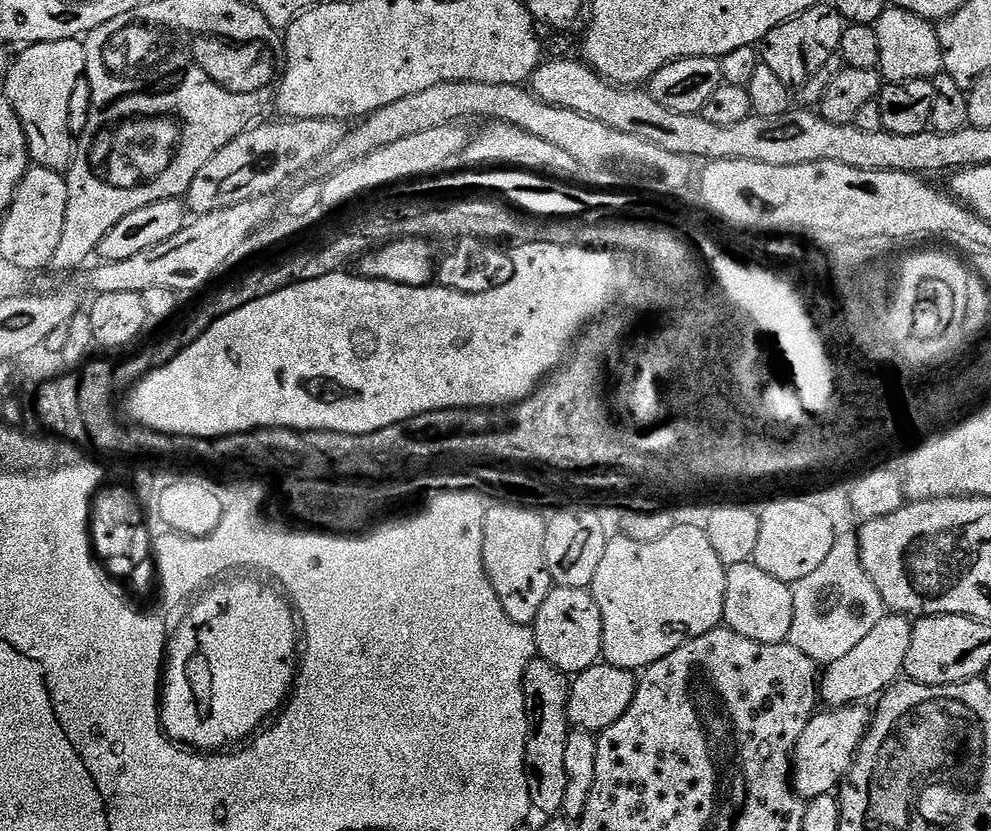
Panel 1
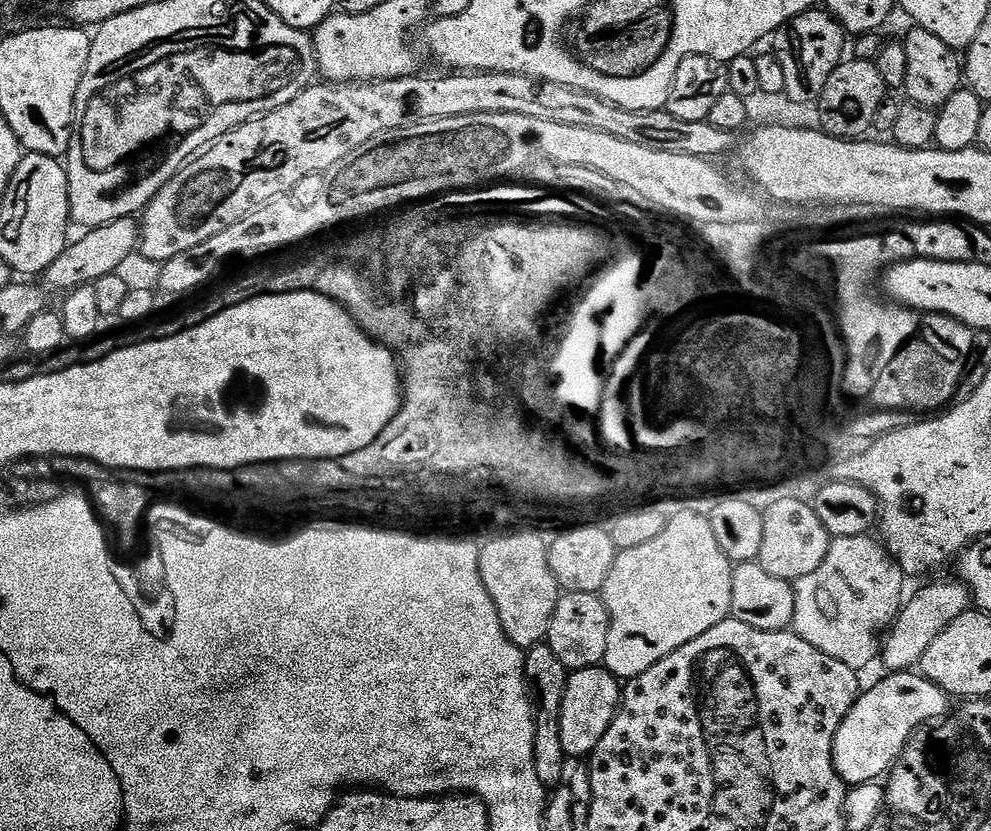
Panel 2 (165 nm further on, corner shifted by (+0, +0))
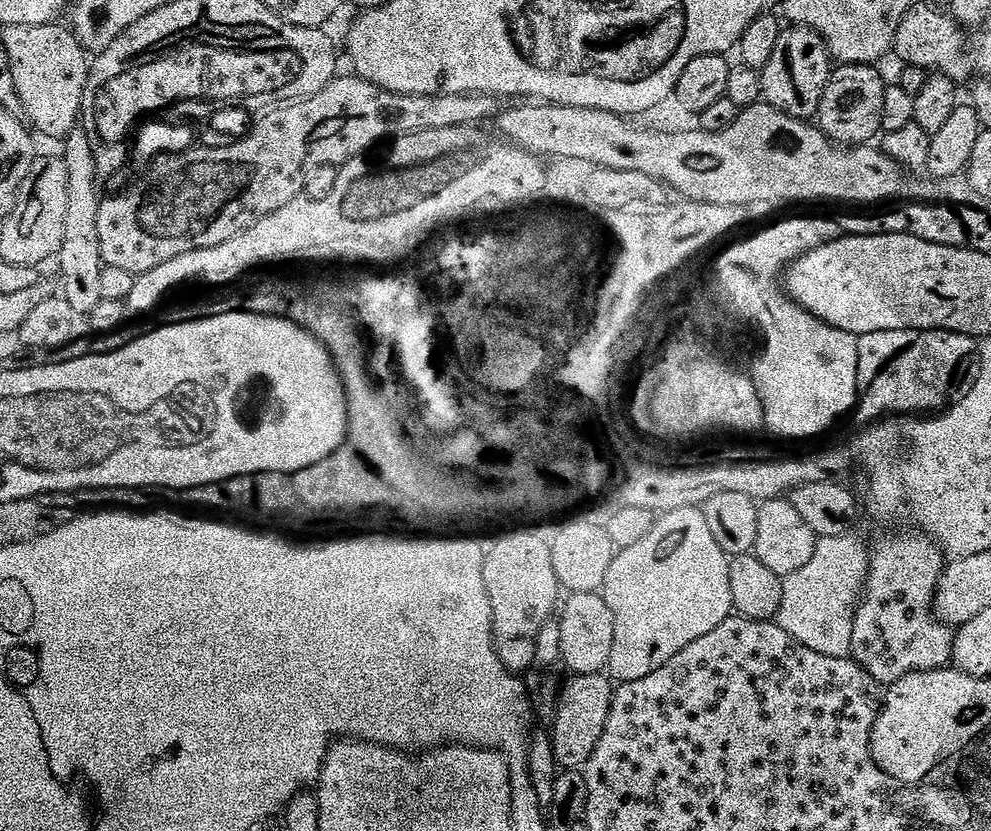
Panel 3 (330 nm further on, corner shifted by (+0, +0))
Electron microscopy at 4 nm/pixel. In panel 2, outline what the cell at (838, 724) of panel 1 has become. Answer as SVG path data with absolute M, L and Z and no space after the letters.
M909 670L885 677L869 692L868 689L861 691L850 714L846 714L842 726L838 726L838 734L834 734L832 765L844 779L845 785L871 784L887 777L913 734L921 726L939 721L950 711L948 693L934 682L924 679L923 675Z

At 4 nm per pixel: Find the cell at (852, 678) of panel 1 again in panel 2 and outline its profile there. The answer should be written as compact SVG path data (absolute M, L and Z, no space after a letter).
M956 578L928 584L910 600L901 607L882 640L882 660L884 656L884 664L889 673L915 669L922 654L926 654L926 649L930 647L930 642L934 642L934 638L938 638L938 634L942 634L942 630L946 630L946 626L954 622L954 618L958 618L970 608L968 585Z

